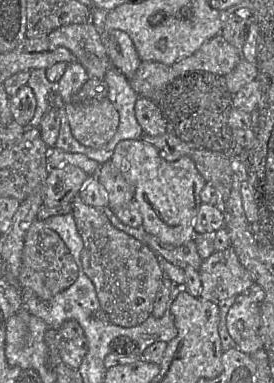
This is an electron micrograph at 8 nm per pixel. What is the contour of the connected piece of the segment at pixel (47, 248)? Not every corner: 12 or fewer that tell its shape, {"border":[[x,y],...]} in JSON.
{"border":[[36,218],[24,238],[22,289],[49,300],[76,281],[64,241]]}

